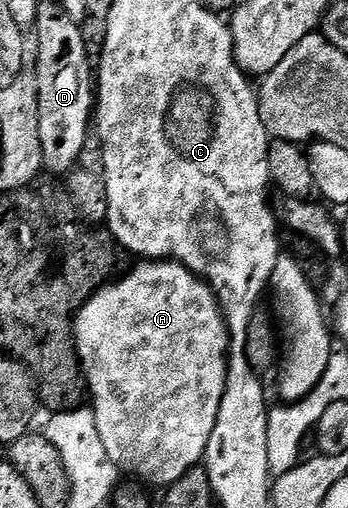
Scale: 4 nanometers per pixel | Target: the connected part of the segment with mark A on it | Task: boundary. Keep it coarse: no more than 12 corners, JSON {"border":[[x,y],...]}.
{"border":[[143,259],[75,316],[120,474],[196,468],[230,333],[202,277]]}

